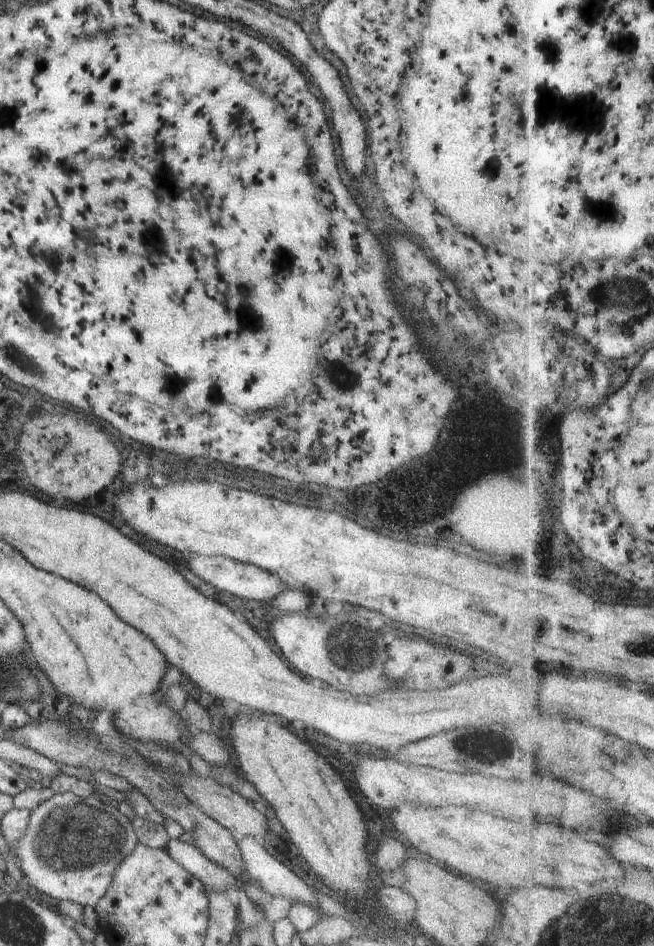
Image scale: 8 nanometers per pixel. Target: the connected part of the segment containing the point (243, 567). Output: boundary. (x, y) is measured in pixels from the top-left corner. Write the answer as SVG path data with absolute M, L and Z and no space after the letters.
M192 556L192 558L190 558L190 570L192 570L198 578L202 578L202 580L214 584L214 586L218 586L220 590L230 592L230 594L240 596L240 598L246 598L246 600L262 600L262 602L268 602L268 600L276 598L284 591L284 582L282 582L278 576L274 576L274 574L270 574L270 572L258 568L258 566L234 562L234 560L222 558L222 556L218 556L218 558Z

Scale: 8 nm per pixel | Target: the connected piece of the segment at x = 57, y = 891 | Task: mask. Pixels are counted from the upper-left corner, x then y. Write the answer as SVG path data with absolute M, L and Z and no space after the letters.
M56 793L49 800L39 804L34 810L31 811L29 816L29 823L24 834L14 843L15 856L19 859L19 867L23 872L24 885L29 885L31 893L35 894L39 898L45 900L48 903L57 901L72 901L79 904L81 907L94 906L105 894L109 887L109 882L115 873L115 868L126 858L129 854L132 854L134 847L138 844L139 840L130 818L122 815L118 811L116 805L113 805L106 799L97 796L90 796L83 799L78 797L74 793Z

